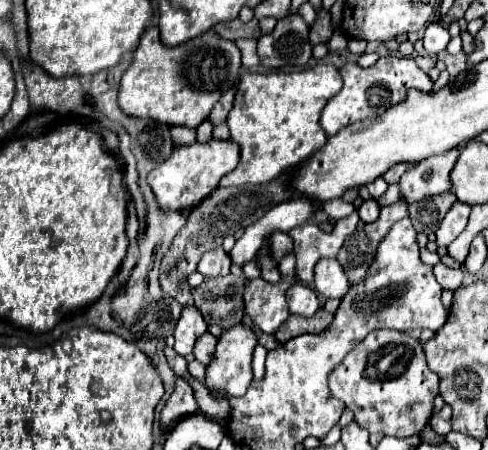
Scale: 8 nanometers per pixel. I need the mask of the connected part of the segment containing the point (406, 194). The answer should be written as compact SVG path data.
M454 147L444 155L428 157L420 163L410 165L410 169L400 179L402 199L408 199L408 203L416 203L420 199L450 191L450 171L454 169L458 155L460 147Z

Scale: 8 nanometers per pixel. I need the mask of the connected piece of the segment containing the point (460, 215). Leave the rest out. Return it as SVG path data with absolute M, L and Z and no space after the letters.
M456 201L446 213L446 217L442 219L440 227L436 229L436 243L444 247L450 245L460 235L460 231L464 231L468 223L468 215L470 215L470 205Z

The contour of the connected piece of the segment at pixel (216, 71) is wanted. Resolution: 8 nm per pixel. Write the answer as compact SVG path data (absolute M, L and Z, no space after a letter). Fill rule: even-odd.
M148 27L140 37L138 49L134 51L132 65L122 75L118 89L118 105L130 117L148 117L164 125L182 125L196 129L208 117L208 111L218 103L224 91L236 85L240 67L240 49L232 41L218 37L212 29L178 47L166 47L158 37L158 27Z

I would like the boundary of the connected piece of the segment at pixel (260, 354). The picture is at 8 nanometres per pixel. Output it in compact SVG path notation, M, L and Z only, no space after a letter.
M262 345L256 347L254 351L254 359L252 359L252 369L254 369L254 379L260 379L264 375L264 361L266 361L266 353L268 349L264 349Z

